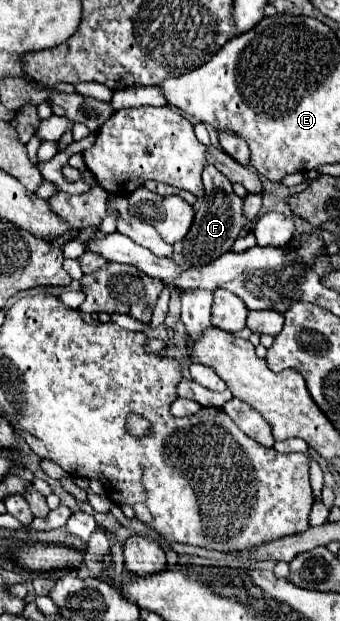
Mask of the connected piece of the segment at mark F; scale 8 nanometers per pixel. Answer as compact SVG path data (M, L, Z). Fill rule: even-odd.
M210 164L204 168L202 180L204 180L206 196L202 198L202 204L196 210L192 228L188 230L188 236L184 236L184 240L182 240L182 244L184 244L182 256L194 268L202 268L204 264L210 264L214 258L220 258L222 254L226 254L228 250L232 250L234 240L238 238L240 230L246 224L244 204L242 204L244 200L234 194L230 180L220 170L216 170Z

